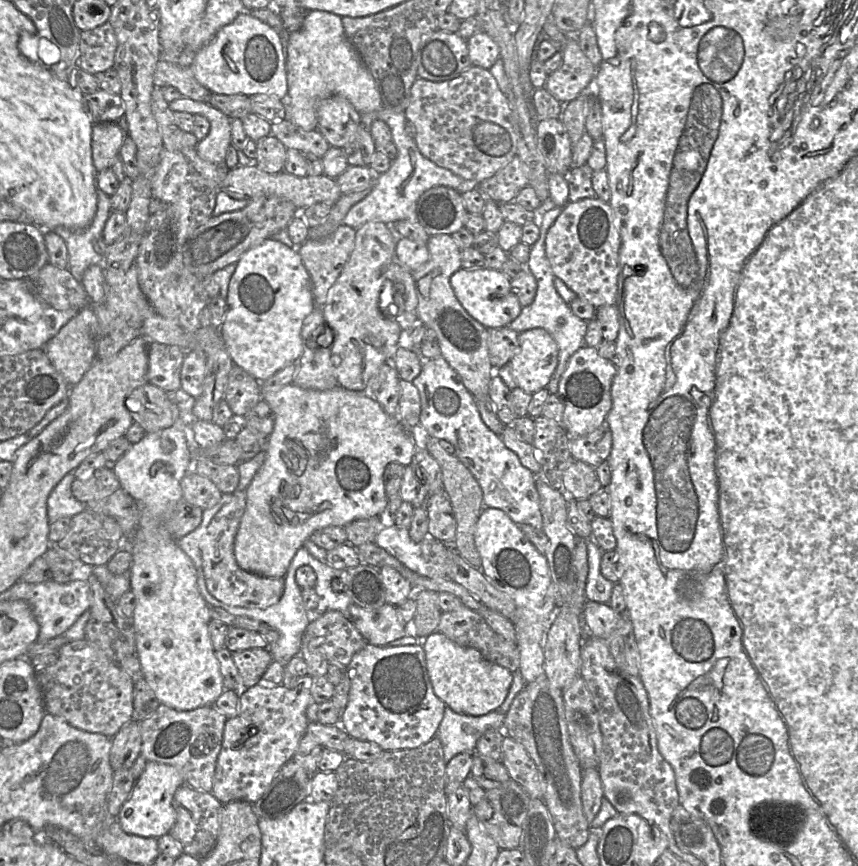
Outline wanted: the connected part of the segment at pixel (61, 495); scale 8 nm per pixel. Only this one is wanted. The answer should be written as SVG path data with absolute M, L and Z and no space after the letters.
M73 472L66 474L51 491L47 500L47 516L50 524L62 517L73 517L87 509L72 493L75 480Z

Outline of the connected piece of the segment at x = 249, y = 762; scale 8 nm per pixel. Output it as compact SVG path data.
M303 676L292 689L257 684L239 692L238 714L225 723L211 791L223 805L233 801L255 803L282 766L293 758L309 723L306 710L312 702L312 683L312 677Z

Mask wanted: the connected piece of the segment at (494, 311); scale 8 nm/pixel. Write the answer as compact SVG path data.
M460 268L450 278L454 294L464 309L487 329L508 326L521 313L522 306L501 270L490 268Z

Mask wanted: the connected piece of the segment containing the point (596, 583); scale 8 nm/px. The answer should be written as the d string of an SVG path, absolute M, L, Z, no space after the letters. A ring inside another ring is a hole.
M592 539L587 542L588 574L585 585L585 596L588 601L608 603L614 583L603 577L600 570L603 551Z

